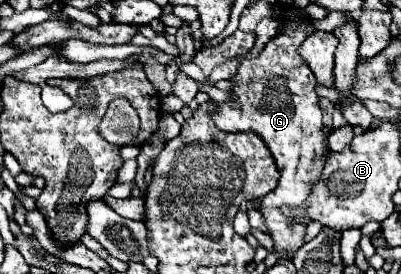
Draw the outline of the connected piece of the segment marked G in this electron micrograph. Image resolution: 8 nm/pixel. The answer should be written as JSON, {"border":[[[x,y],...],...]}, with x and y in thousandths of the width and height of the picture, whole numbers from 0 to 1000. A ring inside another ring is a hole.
{"border":[[[706,88],[706,109],[701,109],[701,124],[696,131],[686,131],[681,146],[671,146],[666,153],[666,168],[651,182],[651,197],[641,204],[641,212],[606,212],[606,226],[601,226],[601,241],[596,241],[596,270],[581,285],[581,299],[586,299],[586,328],[581,328],[581,343],[591,350],[586,358],[586,372],[571,372],[571,380],[546,380],[546,401],[531,416],[531,445],[551,467],[551,474],[566,474],[566,482],[586,482],[586,474],[631,474],[636,489],[646,489],[661,518],[666,518],[666,533],[671,533],[671,547],[676,547],[676,562],[681,562],[681,577],[686,577],[686,591],[691,591],[691,606],[696,606],[696,628],[701,628],[701,657],[696,657],[696,679],[676,701],[676,708],[666,708],[661,723],[656,723],[656,788],[661,788],[661,818],[671,825],[671,861],[681,869],[681,883],[686,883],[686,905],[691,905],[691,934],[696,942],[731,942],[736,934],[736,920],[751,905],[751,891],[756,891],[756,861],[761,861],[761,825],[736,825],[736,839],[706,839],[706,796],[696,796],[696,752],[706,752],[706,745],[726,745],[726,752],[746,752],[761,723],[766,723],[766,708],[776,701],[771,686],[776,686],[776,664],[786,664],[786,650],[796,650],[796,628],[805,620],[805,591],[810,591],[810,555],[815,555],[815,504],[810,504],[810,489],[805,489],[805,453],[800,453],[800,394],[796,394],[796,358],[791,358],[791,343],[786,343],[786,277],[776,270],[776,255],[771,255],[771,241],[746,212],[746,168],[751,168],[751,153],[766,139],[766,124],[776,124],[781,117],[781,102],[776,95],[746,95],[746,102],[721,102],[716,88]]]}

